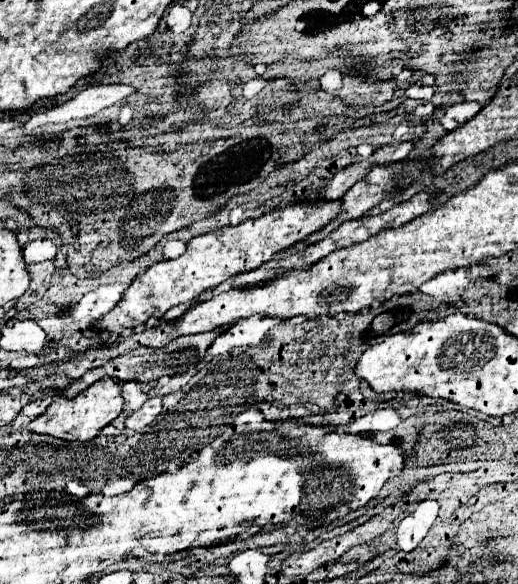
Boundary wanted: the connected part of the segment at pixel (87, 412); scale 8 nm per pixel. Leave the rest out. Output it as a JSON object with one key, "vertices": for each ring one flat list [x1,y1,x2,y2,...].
{"vertices":[[100,379,94,385,90,385,86,391,76,395,74,399,56,399,44,415,36,417,30,425,28,431,40,433,40,435,52,435,64,441,92,441,106,425,110,425,120,413,122,413,122,393,120,385,114,379]]}

